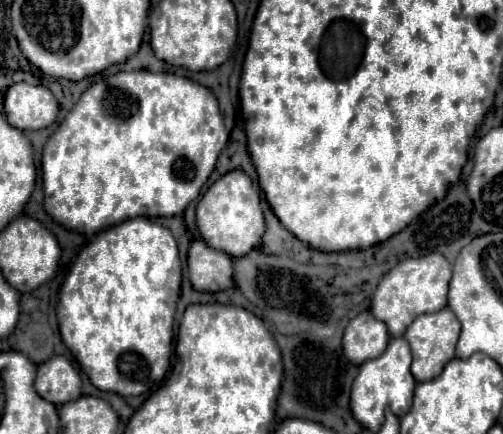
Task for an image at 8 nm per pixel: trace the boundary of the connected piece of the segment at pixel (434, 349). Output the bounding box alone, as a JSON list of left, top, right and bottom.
[404,307,460,381]

